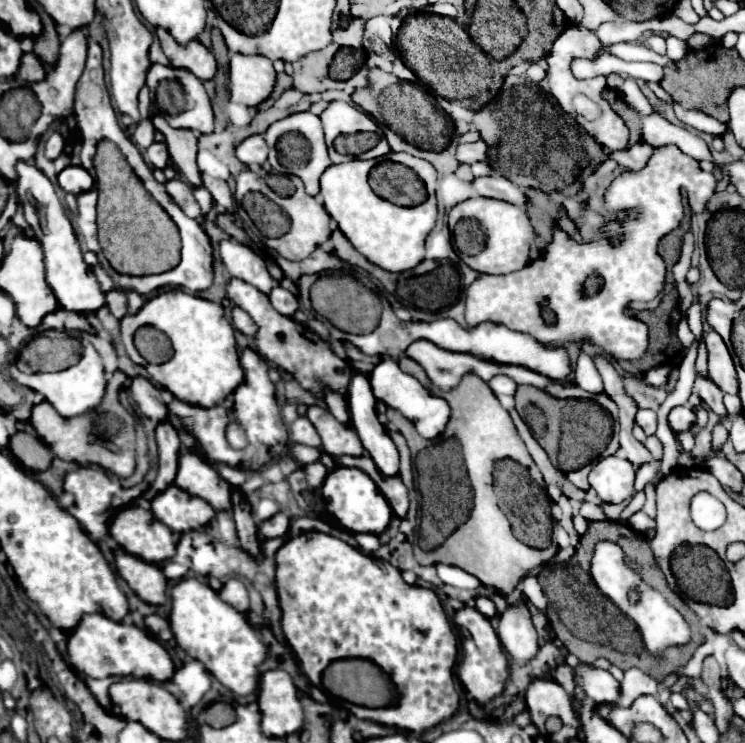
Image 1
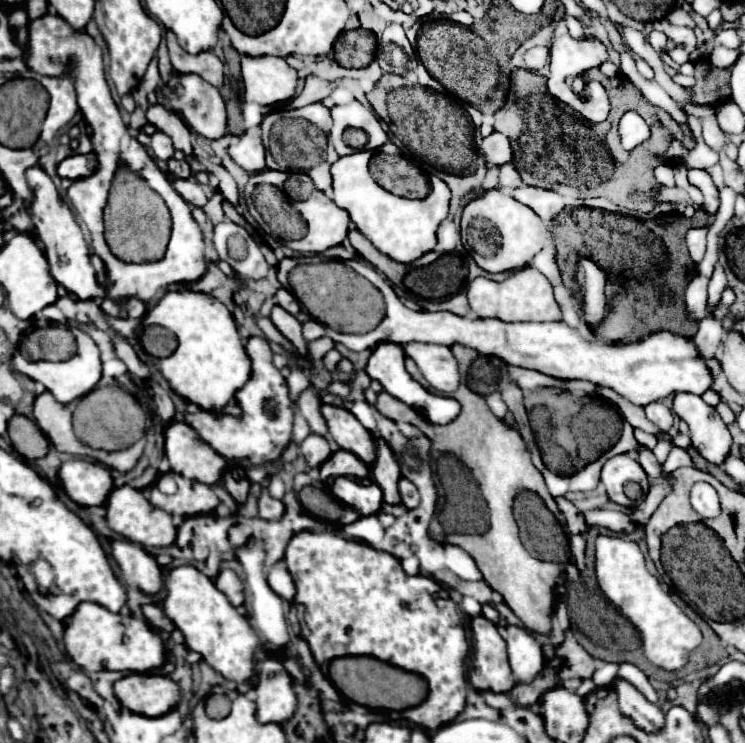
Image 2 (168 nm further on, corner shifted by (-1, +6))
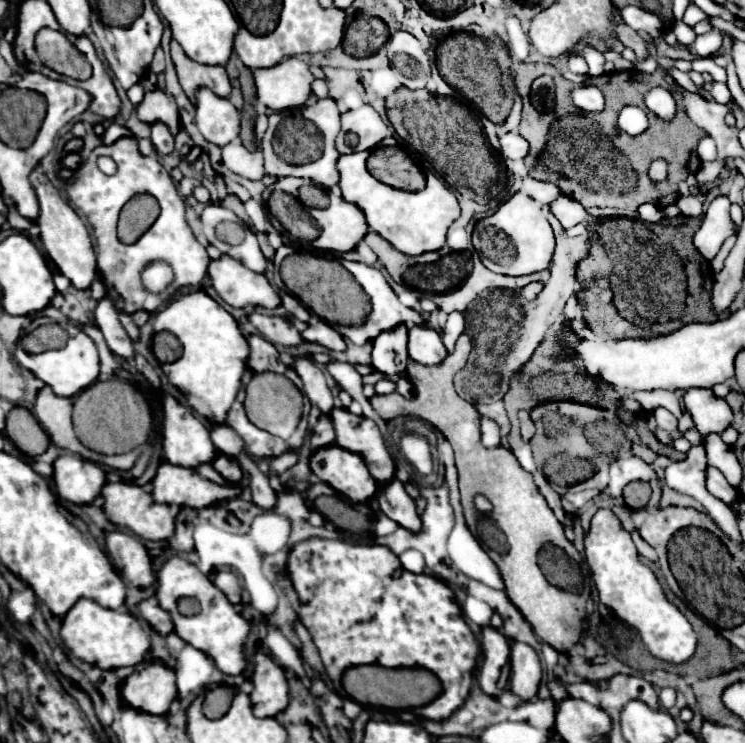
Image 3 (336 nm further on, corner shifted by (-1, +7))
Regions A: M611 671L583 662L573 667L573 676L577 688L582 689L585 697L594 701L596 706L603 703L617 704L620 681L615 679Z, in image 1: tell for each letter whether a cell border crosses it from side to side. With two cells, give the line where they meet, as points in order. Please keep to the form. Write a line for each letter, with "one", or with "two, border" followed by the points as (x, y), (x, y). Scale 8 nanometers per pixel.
A: one

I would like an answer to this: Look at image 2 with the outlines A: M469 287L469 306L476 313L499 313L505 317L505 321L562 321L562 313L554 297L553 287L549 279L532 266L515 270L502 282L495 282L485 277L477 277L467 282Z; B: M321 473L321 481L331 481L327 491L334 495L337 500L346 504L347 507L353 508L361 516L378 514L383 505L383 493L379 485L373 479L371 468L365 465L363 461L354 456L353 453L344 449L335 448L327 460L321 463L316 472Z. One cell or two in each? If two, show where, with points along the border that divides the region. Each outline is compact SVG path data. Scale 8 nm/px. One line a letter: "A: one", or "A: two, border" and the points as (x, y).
A: one
B: one

